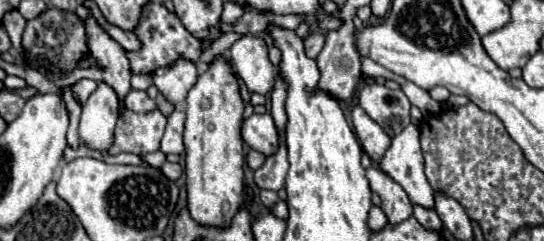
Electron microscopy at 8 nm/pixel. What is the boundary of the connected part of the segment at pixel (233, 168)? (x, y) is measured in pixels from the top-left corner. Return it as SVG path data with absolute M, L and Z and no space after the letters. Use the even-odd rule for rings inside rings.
M224 55L214 57L208 69L198 75L196 85L190 89L186 99L186 129L184 129L184 145L186 145L186 187L188 187L188 209L190 215L202 225L228 225L238 209L242 209L244 197L244 151L242 151L242 137L240 137L240 123L244 113L244 101L240 97L240 85L232 71L230 61ZM207 99L208 107L204 109L202 103Z

